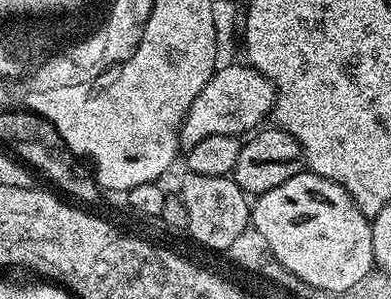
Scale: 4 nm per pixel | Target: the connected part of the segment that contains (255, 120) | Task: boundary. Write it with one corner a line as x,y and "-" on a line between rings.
241,64
219,66
203,91
193,100
179,129
179,146
183,150
189,151
208,135
239,136
244,131
251,132
262,123
260,121
265,116
271,114
276,96
274,85
249,65

